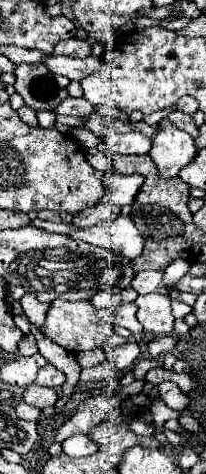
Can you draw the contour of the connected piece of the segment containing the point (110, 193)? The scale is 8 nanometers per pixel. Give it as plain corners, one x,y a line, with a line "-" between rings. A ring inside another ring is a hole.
105,174
103,176
103,194
99,198
99,202
107,202
107,204
117,204
117,206
125,206
125,204
133,204
141,184
145,178
141,178
141,174

